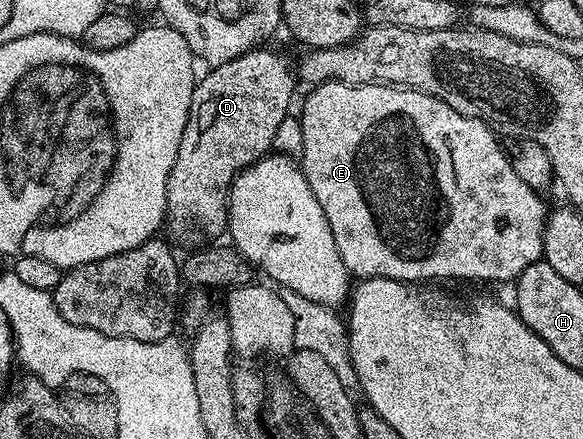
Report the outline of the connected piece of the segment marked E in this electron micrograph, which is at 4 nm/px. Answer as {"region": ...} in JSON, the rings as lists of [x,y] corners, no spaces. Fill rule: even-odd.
{"region":[[[325,81],[322,85],[308,90],[305,102],[301,105],[299,116],[303,127],[303,155],[299,164],[307,183],[331,223],[331,235],[335,235],[335,247],[343,259],[343,267],[354,278],[382,277],[396,281],[429,283],[432,277],[462,277],[465,281],[509,281],[516,282],[517,276],[531,263],[542,260],[543,235],[547,208],[541,202],[542,194],[527,187],[519,175],[515,175],[505,154],[498,134],[485,122],[455,111],[438,97],[432,97],[418,89],[406,89],[400,85],[352,85],[342,81]]]}

